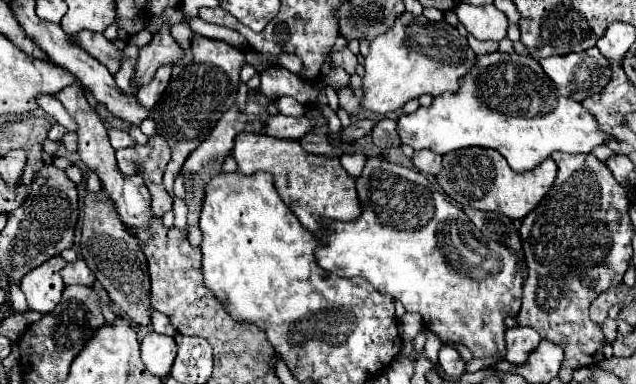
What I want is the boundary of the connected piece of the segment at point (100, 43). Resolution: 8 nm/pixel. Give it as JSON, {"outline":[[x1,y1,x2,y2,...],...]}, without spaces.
{"outline":[[81,32,77,36,73,36,83,48,87,48,87,52,91,52,91,56,95,56,99,62,103,62,111,74,115,74,121,66,121,58,123,52,119,52,101,32]]}

